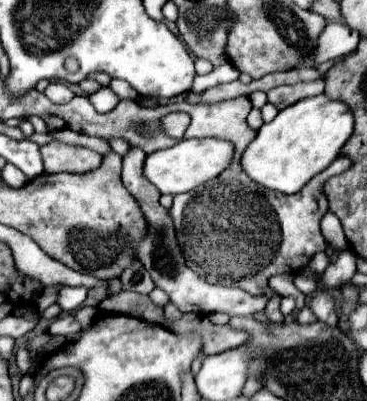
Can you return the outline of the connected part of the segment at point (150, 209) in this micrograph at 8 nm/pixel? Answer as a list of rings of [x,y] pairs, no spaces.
[[[130,147],[128,153],[122,159],[122,181],[126,185],[126,189],[132,193],[132,197],[136,197],[136,201],[140,203],[144,217],[148,221],[148,235],[146,239],[138,245],[138,259],[140,263],[148,269],[148,273],[152,275],[152,281],[156,287],[160,287],[162,291],[168,293],[170,301],[182,311],[182,313],[226,313],[230,317],[252,317],[260,311],[264,311],[268,297],[252,297],[250,293],[238,289],[238,287],[222,287],[222,285],[210,285],[206,281],[202,281],[192,269],[186,267],[182,251],[176,243],[176,235],[174,235],[174,227],[172,227],[172,219],[168,215],[168,211],[158,203],[158,189],[152,187],[148,181],[144,181],[142,177],[142,165],[144,165],[146,153],[140,147]]]

